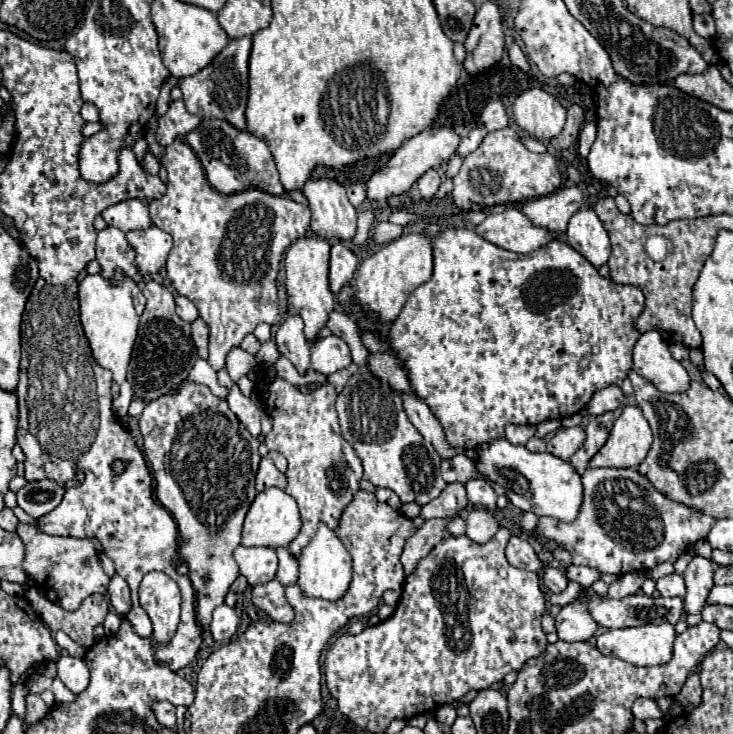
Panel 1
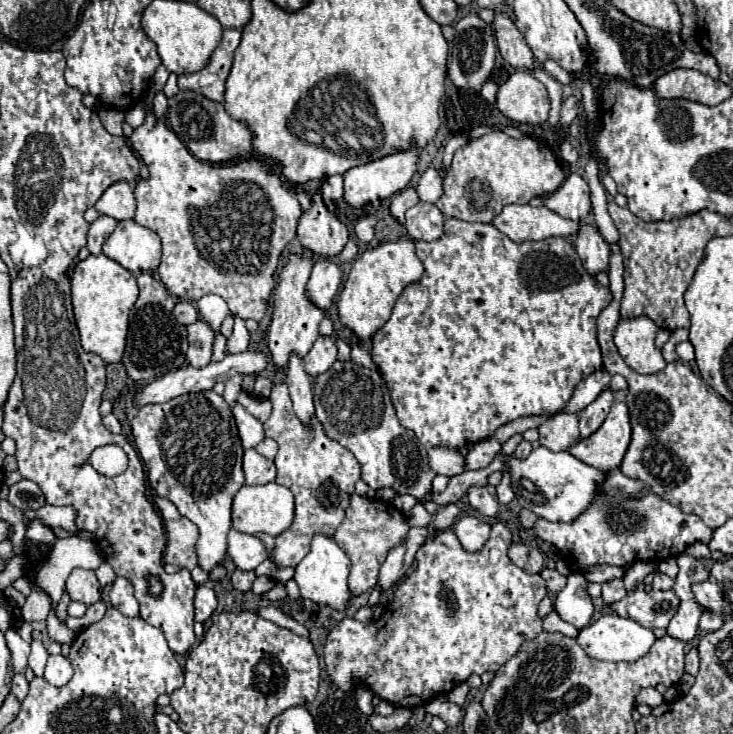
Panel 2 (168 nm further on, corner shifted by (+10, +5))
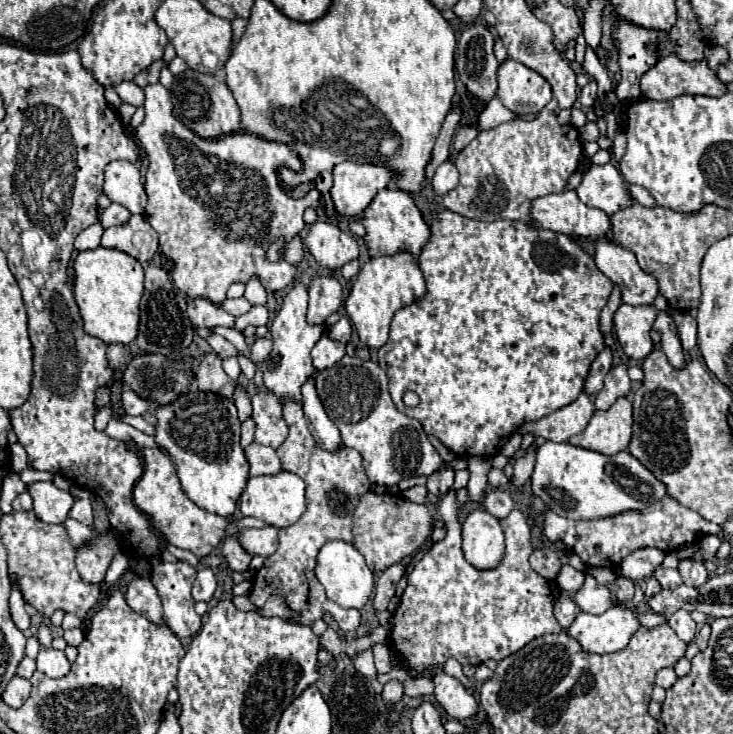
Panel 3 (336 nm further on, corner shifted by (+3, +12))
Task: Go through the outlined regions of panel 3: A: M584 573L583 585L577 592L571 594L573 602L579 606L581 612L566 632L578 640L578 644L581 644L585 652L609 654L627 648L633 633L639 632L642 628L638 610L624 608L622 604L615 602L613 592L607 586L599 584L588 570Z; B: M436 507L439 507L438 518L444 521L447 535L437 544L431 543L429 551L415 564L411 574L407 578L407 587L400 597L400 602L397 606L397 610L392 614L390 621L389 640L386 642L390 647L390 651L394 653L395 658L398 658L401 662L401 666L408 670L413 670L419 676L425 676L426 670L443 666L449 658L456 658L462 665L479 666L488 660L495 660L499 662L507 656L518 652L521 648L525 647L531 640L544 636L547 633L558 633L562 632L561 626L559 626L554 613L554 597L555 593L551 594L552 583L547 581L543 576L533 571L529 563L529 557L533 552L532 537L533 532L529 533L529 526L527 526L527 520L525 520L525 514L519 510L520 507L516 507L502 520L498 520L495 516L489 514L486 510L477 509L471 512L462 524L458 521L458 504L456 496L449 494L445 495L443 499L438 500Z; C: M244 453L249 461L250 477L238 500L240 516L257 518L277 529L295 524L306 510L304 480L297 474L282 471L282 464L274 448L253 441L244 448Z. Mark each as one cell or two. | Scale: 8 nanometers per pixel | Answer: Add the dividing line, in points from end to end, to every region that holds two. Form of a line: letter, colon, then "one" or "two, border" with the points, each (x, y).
A: two, border (615, 602), (601, 613), (581, 612)
B: two, border (499, 521), (504, 550), (498, 564), (486, 569), (475, 567), (462, 554), (462, 524)
C: two, border (281, 471), (274, 474), (250, 477)

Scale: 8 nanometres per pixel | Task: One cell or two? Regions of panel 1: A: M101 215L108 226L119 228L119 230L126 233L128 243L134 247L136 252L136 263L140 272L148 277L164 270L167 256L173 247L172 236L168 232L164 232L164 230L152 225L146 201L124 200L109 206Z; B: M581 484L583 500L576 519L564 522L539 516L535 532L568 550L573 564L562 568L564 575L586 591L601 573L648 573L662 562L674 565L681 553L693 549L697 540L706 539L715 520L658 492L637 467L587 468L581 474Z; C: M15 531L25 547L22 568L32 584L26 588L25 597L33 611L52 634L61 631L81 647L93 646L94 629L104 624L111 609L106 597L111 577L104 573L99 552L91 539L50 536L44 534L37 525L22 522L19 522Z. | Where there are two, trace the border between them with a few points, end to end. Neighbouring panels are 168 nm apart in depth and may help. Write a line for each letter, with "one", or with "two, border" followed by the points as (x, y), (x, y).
A: two, border (153, 225), (146, 229), (130, 230), (126, 233)
B: two, border (573, 564), (594, 567), (600, 573)
C: two, border (31, 585), (58, 606), (68, 611), (75, 610), (93, 593), (102, 593), (105, 596)

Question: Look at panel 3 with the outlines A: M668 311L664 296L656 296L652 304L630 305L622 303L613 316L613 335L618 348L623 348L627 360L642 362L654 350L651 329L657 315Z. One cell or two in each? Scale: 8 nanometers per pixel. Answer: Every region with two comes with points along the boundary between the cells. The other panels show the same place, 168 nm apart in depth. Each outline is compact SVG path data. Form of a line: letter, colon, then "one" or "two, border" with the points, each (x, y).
A: one

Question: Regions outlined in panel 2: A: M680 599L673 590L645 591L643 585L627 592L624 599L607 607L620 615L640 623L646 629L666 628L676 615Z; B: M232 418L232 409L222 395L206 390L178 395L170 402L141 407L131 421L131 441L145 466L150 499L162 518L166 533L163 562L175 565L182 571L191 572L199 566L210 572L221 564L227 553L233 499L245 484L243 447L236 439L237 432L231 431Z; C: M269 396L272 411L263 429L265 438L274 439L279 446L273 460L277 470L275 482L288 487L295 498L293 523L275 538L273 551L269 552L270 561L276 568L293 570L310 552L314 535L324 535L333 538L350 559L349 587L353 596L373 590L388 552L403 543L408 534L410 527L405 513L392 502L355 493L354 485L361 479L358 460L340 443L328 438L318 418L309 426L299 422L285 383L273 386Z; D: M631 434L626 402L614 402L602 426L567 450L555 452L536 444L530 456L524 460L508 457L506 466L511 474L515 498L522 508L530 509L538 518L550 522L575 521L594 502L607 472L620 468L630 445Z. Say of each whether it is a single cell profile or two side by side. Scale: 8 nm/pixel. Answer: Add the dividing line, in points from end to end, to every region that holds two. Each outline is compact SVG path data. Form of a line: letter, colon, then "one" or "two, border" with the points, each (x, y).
A: one
B: two, border (150, 489), (167, 498), (197, 527), (195, 552), (198, 565)
C: two, border (354, 491), (349, 497), (349, 505), (345, 509), (341, 523), (333, 532), (333, 537)
D: two, border (567, 451), (582, 461), (606, 472)

